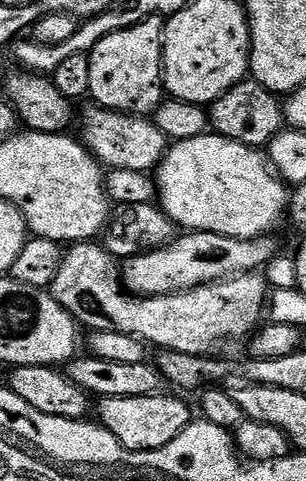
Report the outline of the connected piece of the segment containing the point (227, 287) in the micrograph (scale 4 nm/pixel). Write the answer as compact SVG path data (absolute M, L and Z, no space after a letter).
M86 241L72 244L62 254L59 271L47 290L82 328L104 331L108 325L112 330L135 335L146 344L154 343L157 349L217 357L226 352L223 350L229 343L225 339L245 341L258 330L267 280L264 274L247 271L192 287L190 291L138 297L127 293L119 278L118 264L102 244Z

